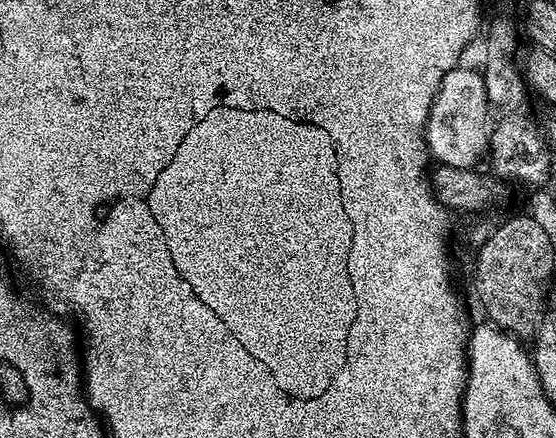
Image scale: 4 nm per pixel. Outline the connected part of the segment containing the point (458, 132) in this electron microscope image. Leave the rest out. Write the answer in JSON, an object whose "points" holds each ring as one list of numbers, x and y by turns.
{"points":[[465,65,455,66,446,73,430,108,426,124,426,144,431,158,441,165,457,169,475,168,486,153,484,129,478,100,472,100,472,71]]}

